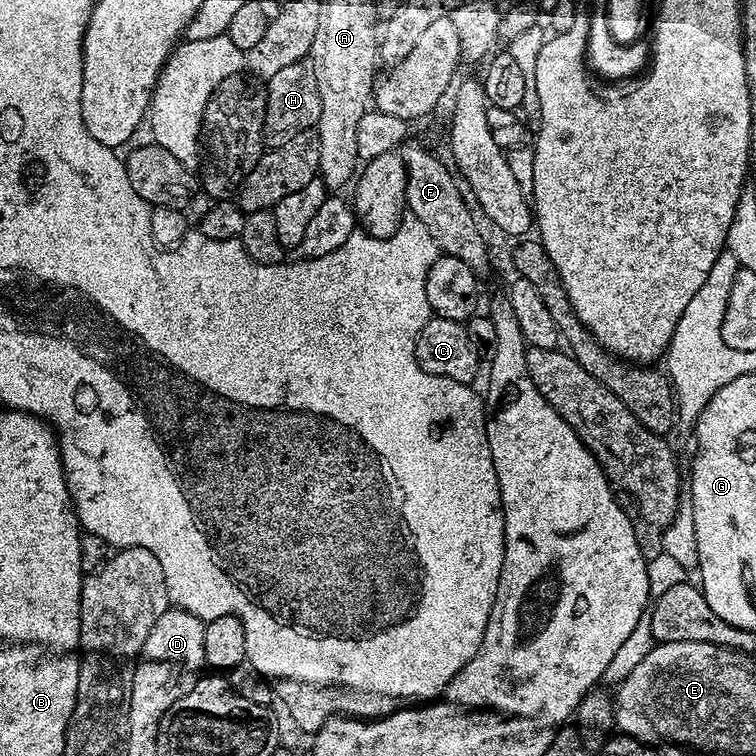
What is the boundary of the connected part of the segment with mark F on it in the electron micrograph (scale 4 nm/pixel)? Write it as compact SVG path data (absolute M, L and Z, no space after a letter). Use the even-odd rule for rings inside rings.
M439 155L428 160L426 168L416 168L407 174L405 207L409 215L415 216L429 231L437 249L443 254L459 258L475 272L482 272L488 264L488 248L478 224L468 208L469 201L463 189L458 188L451 172Z

